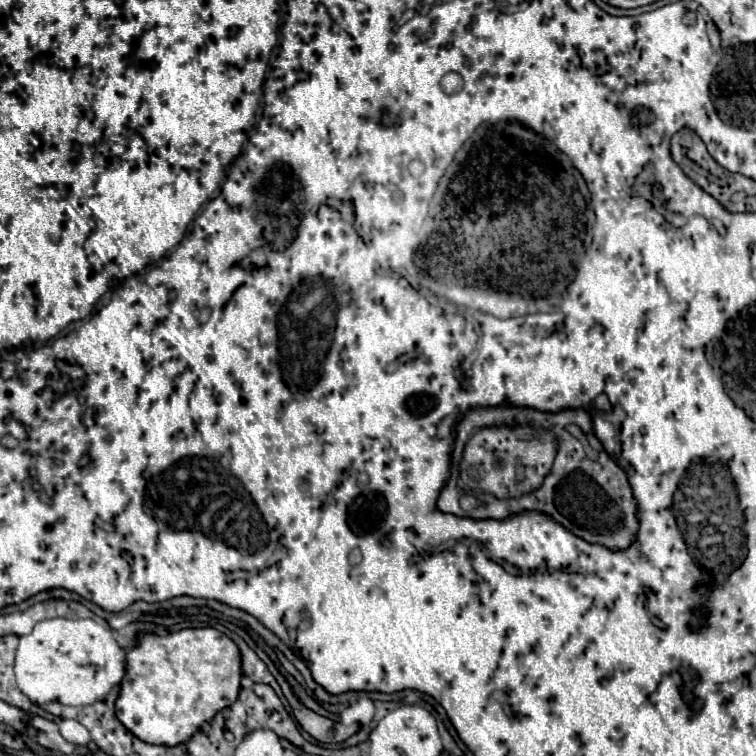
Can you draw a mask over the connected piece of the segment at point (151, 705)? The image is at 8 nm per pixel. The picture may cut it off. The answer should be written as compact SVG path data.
M182 629L170 635L144 635L134 649L128 651L128 671L120 685L120 697L116 701L116 717L132 731L138 739L146 743L164 743L166 747L176 747L176 743L188 743L196 731L212 715L220 713L236 701L242 685L242 655L236 643L224 633L206 629Z

